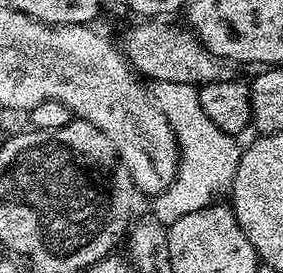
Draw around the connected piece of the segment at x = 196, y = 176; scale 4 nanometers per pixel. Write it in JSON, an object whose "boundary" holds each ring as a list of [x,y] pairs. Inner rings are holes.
{"boundary":[[[153,81],[152,95],[156,106],[168,118],[178,139],[178,173],[165,192],[153,197],[153,219],[167,226],[174,224],[184,214],[200,212],[215,203],[217,192],[225,193],[233,185],[236,166],[242,157],[242,148],[235,137],[224,134],[204,114],[200,106],[200,94],[193,84],[184,82]]]}

